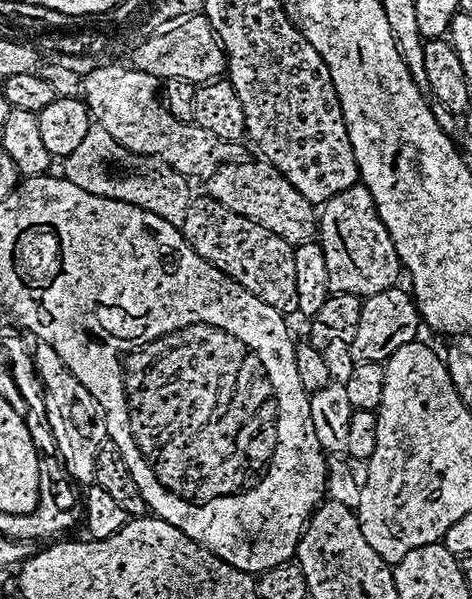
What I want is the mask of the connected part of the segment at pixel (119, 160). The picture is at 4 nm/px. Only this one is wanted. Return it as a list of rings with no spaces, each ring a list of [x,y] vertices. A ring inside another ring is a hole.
[[[97,122],[89,127],[86,136],[78,142],[78,146],[74,146],[71,154],[63,157],[62,164],[64,179],[74,182],[74,186],[82,186],[82,190],[90,194],[130,202],[142,210],[150,210],[150,214],[158,214],[158,218],[166,218],[166,222],[174,225],[179,225],[186,214],[190,199],[189,177],[172,169],[158,157],[140,155],[124,148]]]

